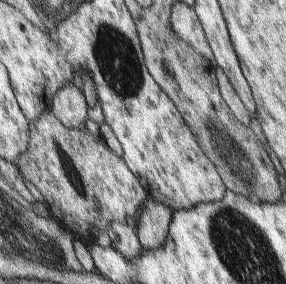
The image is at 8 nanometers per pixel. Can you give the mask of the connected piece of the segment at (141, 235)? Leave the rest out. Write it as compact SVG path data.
M148 197L137 218L136 234L144 250L161 248L165 243L173 211Z

